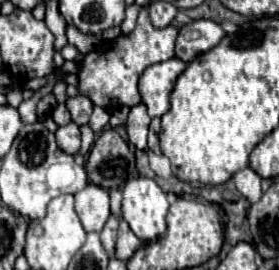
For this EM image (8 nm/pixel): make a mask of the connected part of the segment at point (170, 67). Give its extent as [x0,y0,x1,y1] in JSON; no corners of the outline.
[139,57,185,117]

